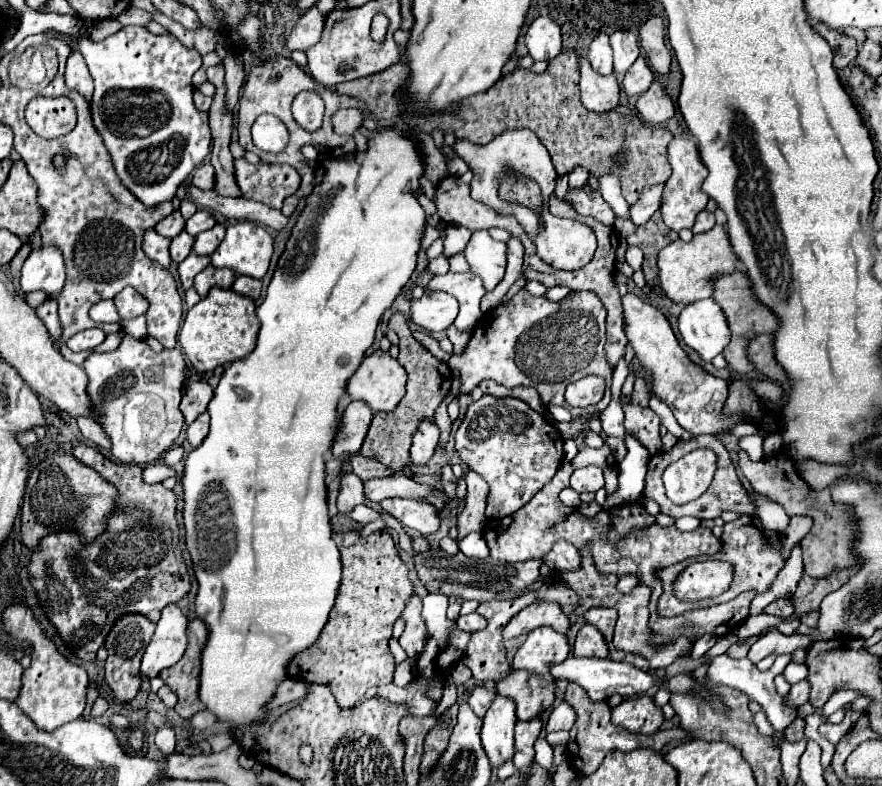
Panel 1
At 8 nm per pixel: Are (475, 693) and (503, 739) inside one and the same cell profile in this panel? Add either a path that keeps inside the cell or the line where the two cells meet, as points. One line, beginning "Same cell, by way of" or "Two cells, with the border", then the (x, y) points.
Two cells, with the border (483, 686), (484, 688), (490, 689), (494, 693), (494, 699), (492, 700), (492, 703), (490, 704), (490, 707), (488, 708), (486, 715), (483, 717)

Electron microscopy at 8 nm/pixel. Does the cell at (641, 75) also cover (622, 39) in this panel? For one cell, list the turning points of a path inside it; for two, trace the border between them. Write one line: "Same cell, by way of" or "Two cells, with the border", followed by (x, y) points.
Two cells, with the border (625, 75), (625, 73), (628, 71), (628, 68), (630, 68), (630, 66), (632, 66), (632, 64), (634, 64), (634, 62), (642, 54)

